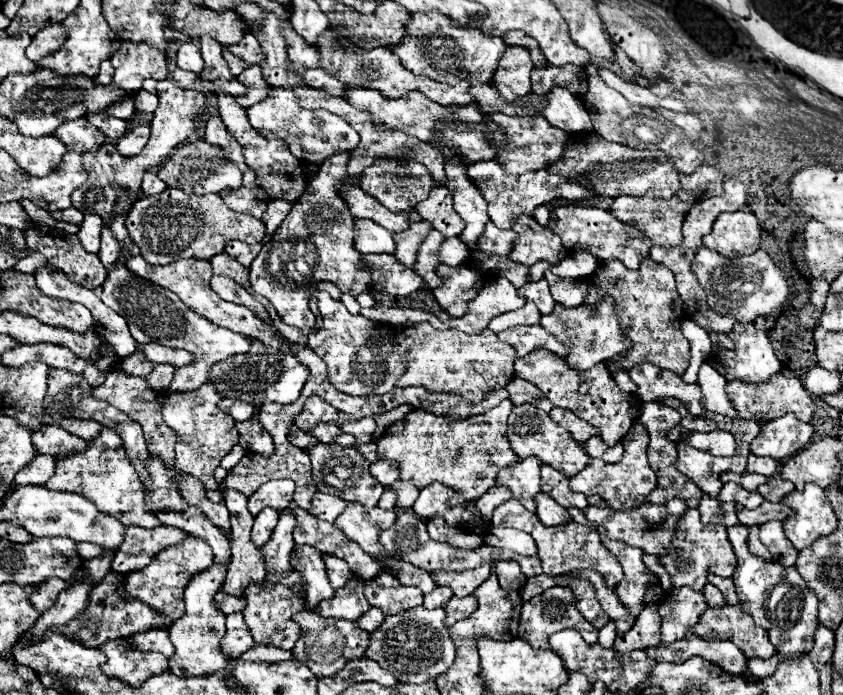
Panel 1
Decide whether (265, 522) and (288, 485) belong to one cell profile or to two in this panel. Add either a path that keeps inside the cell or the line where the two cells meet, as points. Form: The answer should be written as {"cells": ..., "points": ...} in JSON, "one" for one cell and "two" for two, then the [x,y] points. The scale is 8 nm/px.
{"cells":"two","points":[[255,517],[264,508],[267,507],[272,507],[279,511]]}

